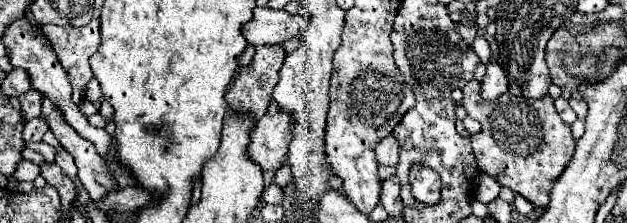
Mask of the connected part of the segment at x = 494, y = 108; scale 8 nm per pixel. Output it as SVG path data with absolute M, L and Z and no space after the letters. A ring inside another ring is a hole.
M472 79L462 91L462 107L468 117L482 123L480 133L470 137L478 169L528 199L534 207L546 207L548 193L572 159L576 147L572 129L562 121L552 97L544 95L542 99L522 99L522 95L506 91L494 99L494 103L486 103L480 95L480 81L476 79Z

